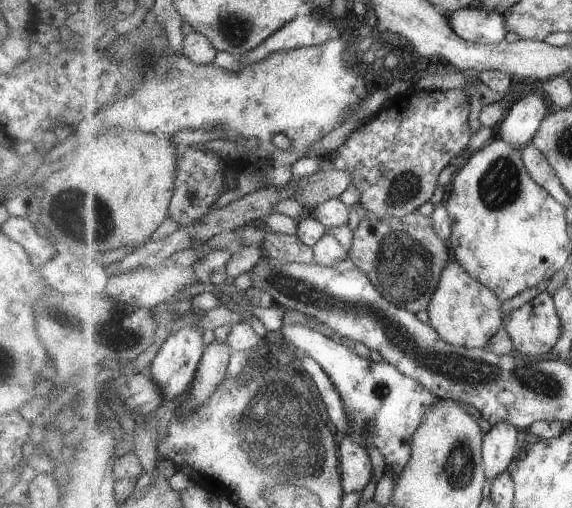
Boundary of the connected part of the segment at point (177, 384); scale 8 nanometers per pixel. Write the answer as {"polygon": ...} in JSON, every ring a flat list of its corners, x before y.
{"polygon":[[189,324,161,344,157,356,150,366,149,376,157,382,157,386,160,386,160,390,164,394,165,402,163,404,179,398,181,394,185,395,191,389,191,382,194,382,203,353,203,331,197,327,191,327]]}

